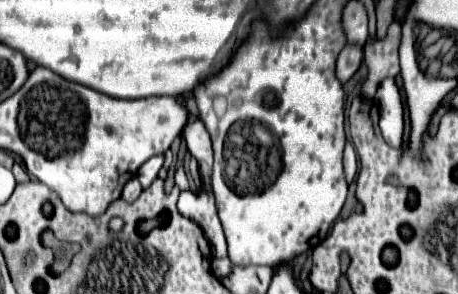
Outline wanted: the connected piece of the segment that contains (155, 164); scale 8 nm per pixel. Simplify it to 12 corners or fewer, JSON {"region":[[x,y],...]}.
{"region":[[164,155],[151,157],[139,171],[137,179],[143,187],[155,181]]}

